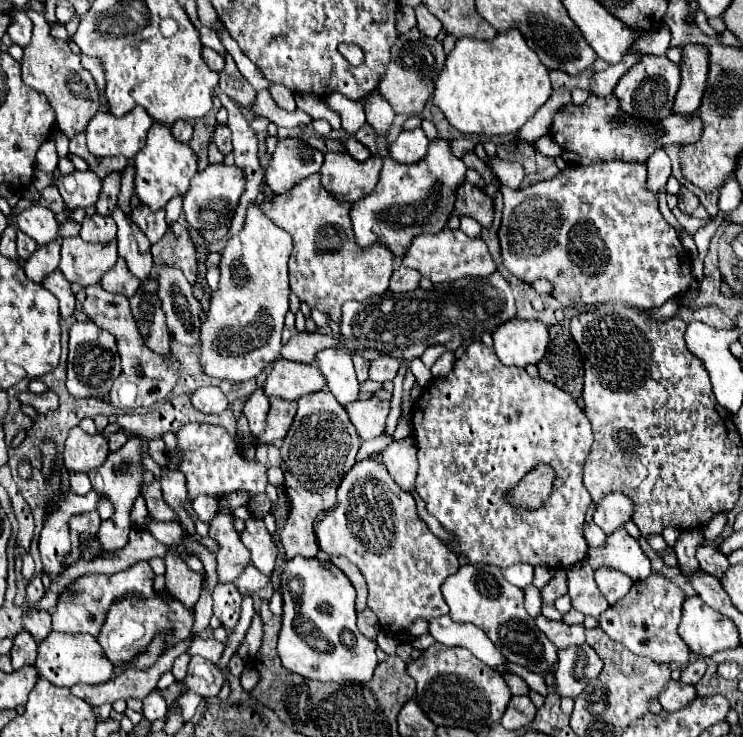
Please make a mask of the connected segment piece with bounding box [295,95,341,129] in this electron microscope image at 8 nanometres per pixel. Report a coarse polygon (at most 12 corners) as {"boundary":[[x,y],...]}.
{"boundary":[[295,95],[297,109],[313,119],[327,119],[333,129],[341,129],[337,113],[323,97]]}

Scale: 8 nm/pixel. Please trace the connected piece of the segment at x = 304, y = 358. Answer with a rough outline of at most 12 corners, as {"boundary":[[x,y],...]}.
{"boundary":[[297,333],[281,349],[281,357],[313,363],[315,353],[337,347],[329,335]]}

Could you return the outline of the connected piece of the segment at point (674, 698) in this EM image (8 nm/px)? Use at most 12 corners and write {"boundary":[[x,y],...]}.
{"boundary":[[669,681],[661,693],[665,711],[679,711],[697,699],[697,689]]}

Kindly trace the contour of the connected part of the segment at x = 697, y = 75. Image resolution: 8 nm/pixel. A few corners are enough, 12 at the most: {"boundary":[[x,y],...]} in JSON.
{"boundary":[[681,45],[681,87],[673,111],[685,117],[701,105],[709,53]]}

